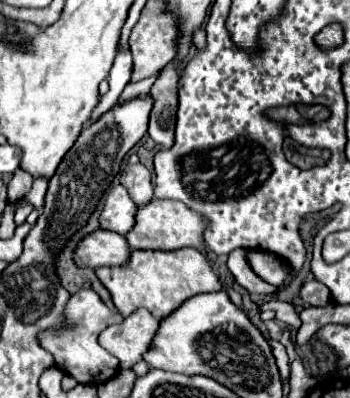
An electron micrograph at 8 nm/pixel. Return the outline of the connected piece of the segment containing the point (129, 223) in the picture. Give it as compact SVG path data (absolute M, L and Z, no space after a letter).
M116 185L106 195L104 211L100 215L100 225L104 229L110 229L110 231L126 235L134 227L136 211L138 211L138 205L132 203L126 187Z

